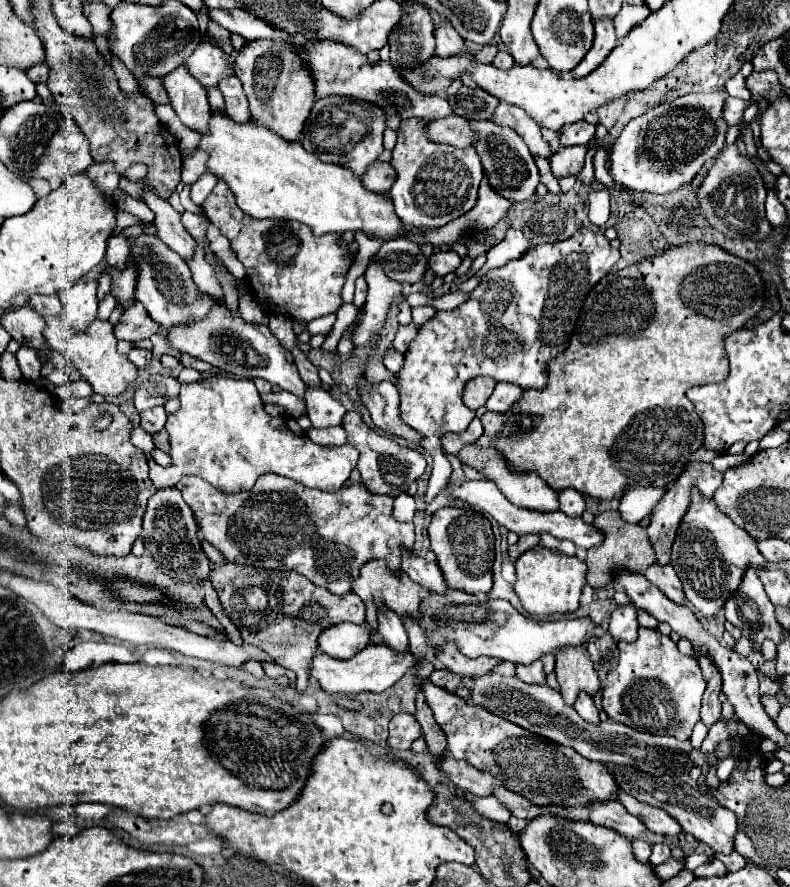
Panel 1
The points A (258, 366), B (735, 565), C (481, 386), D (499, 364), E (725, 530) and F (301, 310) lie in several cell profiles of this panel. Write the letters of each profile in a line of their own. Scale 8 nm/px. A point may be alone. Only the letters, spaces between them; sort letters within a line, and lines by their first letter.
A
B E
C
D
F

